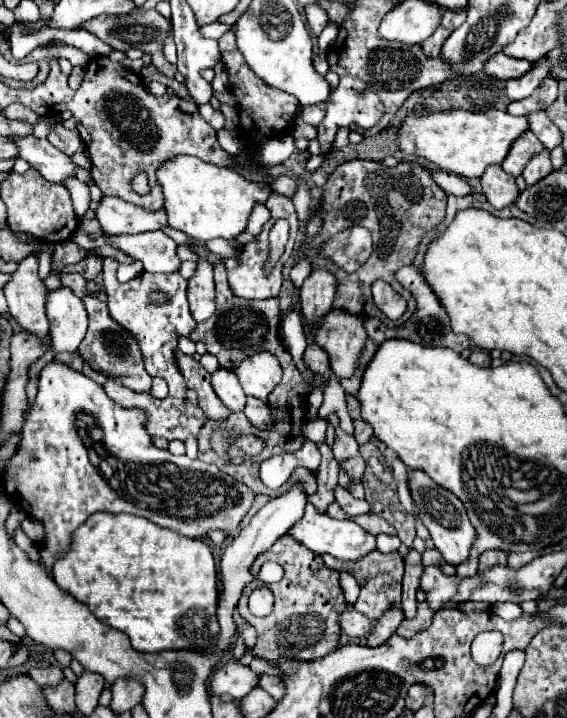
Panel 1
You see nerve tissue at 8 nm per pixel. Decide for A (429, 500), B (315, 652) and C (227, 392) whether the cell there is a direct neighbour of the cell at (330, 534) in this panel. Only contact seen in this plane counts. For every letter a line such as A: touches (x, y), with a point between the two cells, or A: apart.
A: apart
B: touches (304, 545)
C: apart

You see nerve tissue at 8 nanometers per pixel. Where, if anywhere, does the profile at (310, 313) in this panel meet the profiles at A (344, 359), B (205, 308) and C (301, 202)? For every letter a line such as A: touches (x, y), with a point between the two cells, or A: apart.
A: touches (323, 318)
B: apart
C: apart

